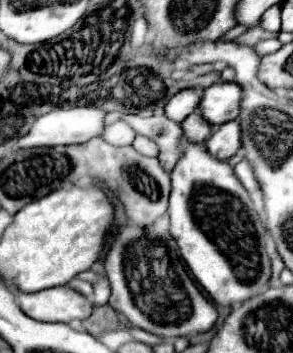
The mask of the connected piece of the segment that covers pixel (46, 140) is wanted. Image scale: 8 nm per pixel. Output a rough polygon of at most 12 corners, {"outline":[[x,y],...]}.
{"outline":[[57,108],[19,148],[81,144],[101,136],[105,112]]}

